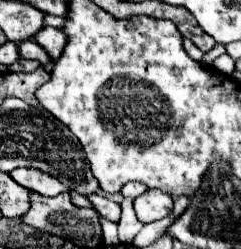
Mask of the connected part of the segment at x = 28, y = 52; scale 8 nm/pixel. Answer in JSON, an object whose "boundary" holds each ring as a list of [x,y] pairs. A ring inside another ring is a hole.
{"boundary":[[[31,41],[31,43],[21,43],[19,45],[19,53],[21,53],[21,57],[25,57],[25,59],[37,59],[41,65],[47,65],[47,63],[51,63],[53,65],[53,59],[49,57],[49,53],[41,47],[41,45],[37,45],[35,41]]]}

